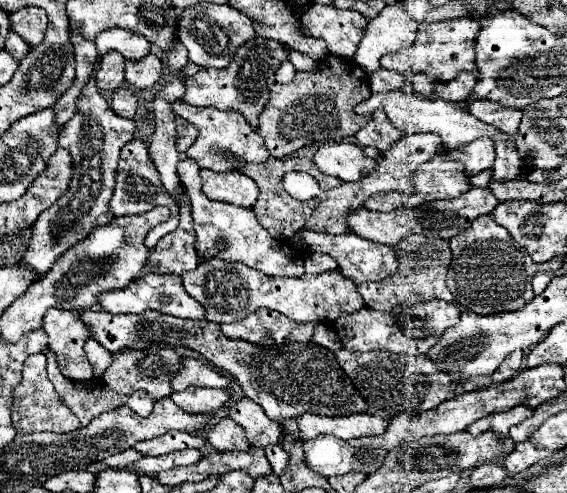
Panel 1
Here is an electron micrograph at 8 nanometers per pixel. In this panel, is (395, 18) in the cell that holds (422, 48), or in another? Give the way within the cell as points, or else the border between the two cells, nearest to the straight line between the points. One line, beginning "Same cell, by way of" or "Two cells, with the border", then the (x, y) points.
Two cells, with the border (380, 66), (379, 61), (382, 56), (399, 52), (402, 48), (411, 46), (414, 43), (419, 23)

